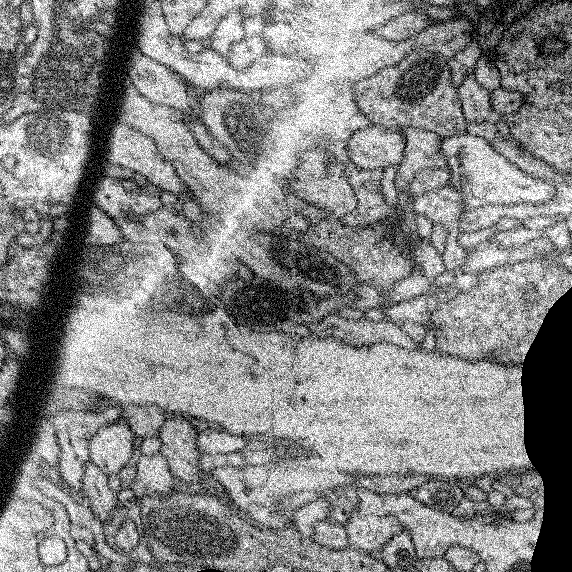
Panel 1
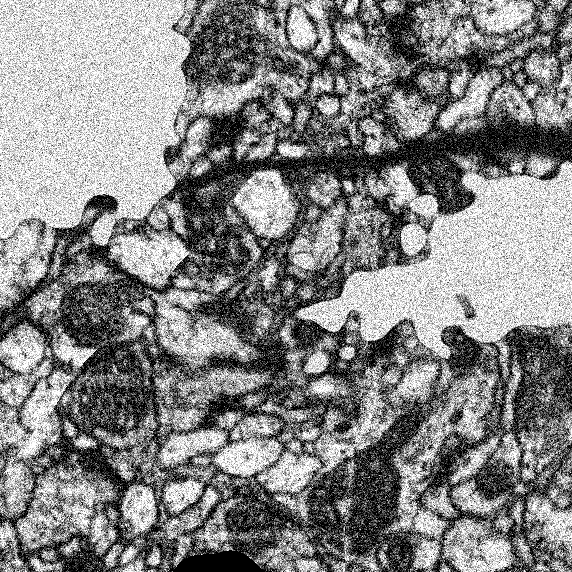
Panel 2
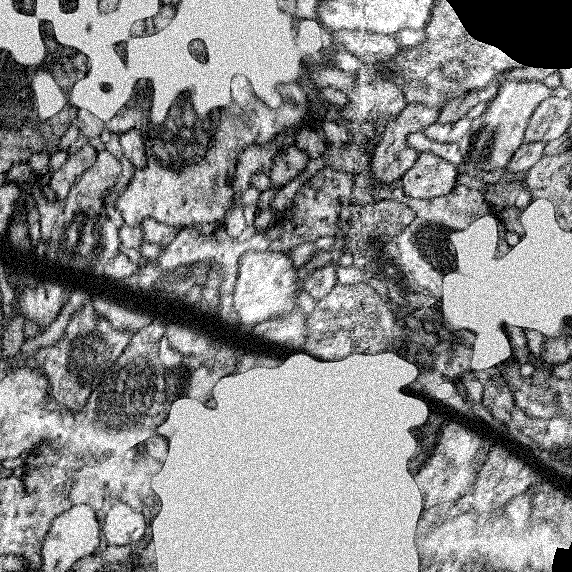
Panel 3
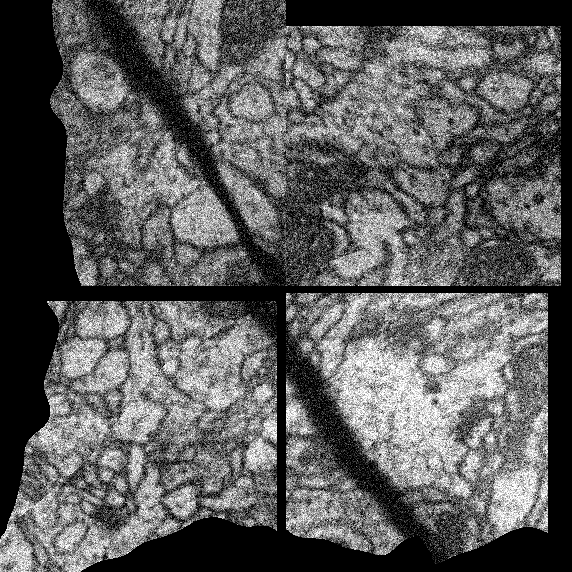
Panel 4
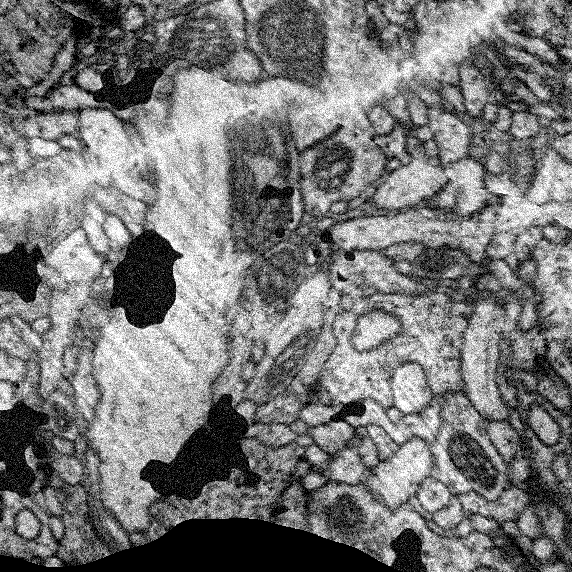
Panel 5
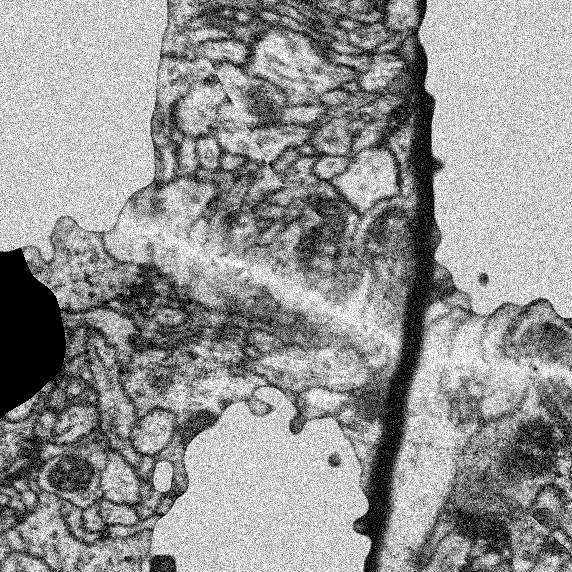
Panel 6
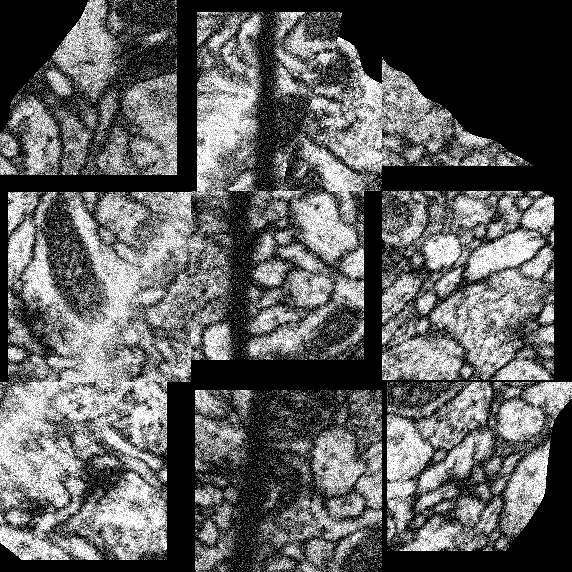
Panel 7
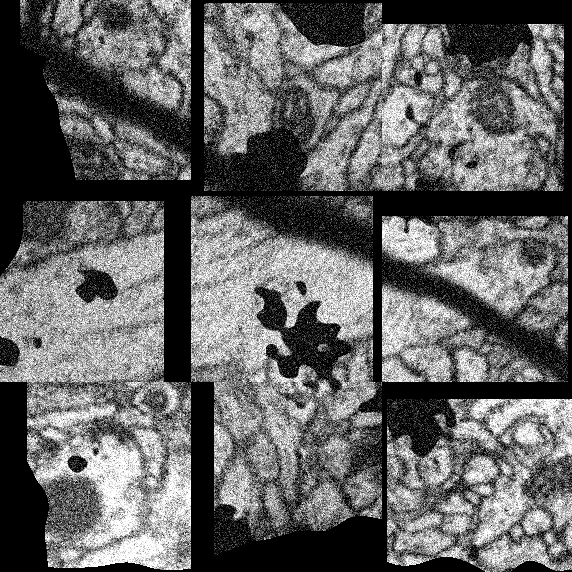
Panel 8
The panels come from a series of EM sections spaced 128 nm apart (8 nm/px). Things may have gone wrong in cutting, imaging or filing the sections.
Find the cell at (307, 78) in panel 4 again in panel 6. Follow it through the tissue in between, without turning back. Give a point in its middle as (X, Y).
(170, 317)

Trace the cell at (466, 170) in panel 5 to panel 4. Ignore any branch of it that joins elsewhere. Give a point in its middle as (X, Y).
(378, 228)

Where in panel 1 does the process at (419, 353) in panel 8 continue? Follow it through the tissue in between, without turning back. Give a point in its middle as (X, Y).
(74, 427)

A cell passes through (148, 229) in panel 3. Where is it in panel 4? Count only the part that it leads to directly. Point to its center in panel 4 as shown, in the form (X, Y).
(208, 124)

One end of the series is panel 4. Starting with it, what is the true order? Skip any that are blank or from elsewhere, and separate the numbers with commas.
4, 7, 3, 2, 6, 5, 1, 8

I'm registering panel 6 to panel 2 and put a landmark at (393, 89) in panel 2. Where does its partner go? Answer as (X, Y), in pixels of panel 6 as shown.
(87, 386)

